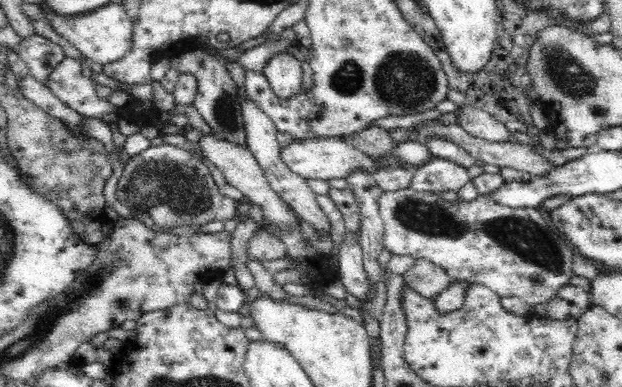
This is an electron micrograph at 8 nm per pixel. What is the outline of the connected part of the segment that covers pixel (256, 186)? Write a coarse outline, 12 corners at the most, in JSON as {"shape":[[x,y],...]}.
{"shape":[[203,134],[202,153],[280,229],[297,216],[266,181],[247,147]]}

